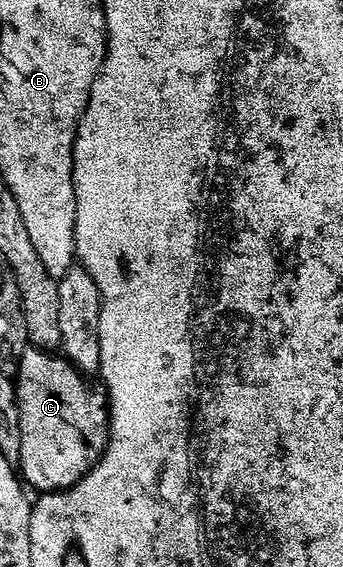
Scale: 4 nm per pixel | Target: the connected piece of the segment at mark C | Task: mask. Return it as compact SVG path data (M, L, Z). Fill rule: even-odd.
M29 349L21 357L16 385L22 409L22 457L18 467L23 482L31 490L33 487L36 491L44 491L40 493L64 493L75 488L108 450L110 415L105 410L105 400L96 399L95 393L88 388L88 383L89 380L59 354Z

